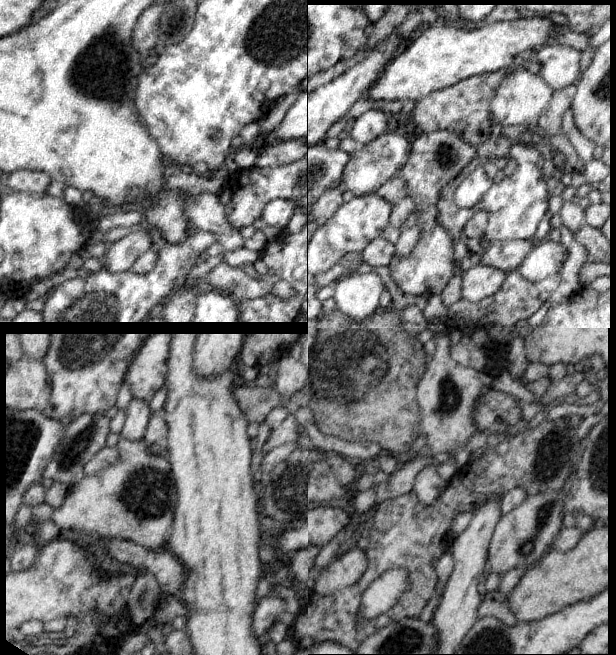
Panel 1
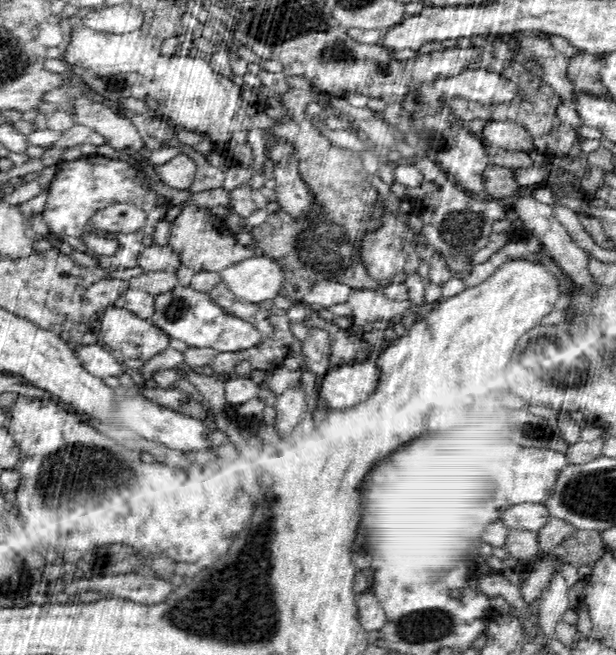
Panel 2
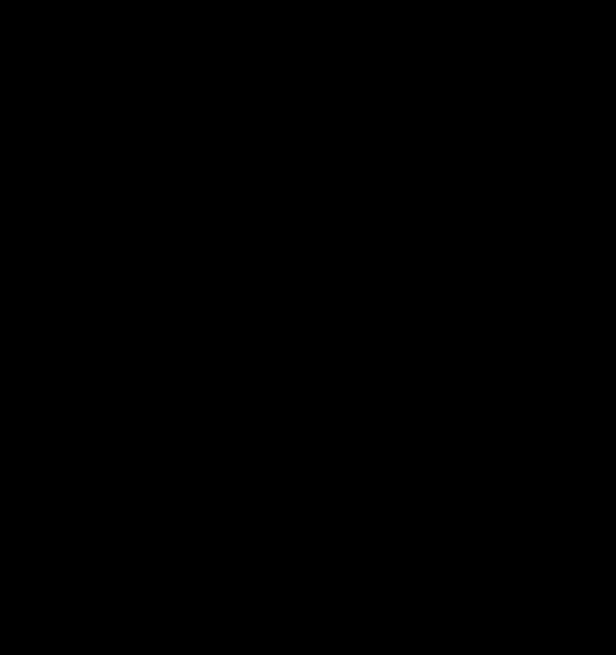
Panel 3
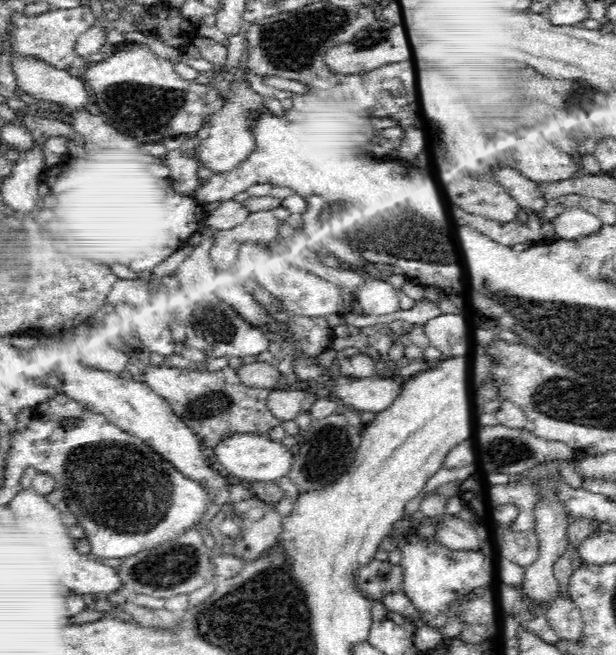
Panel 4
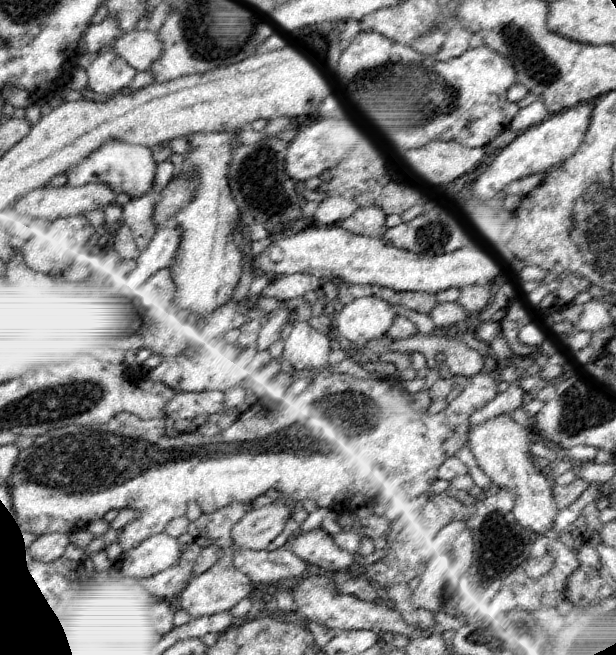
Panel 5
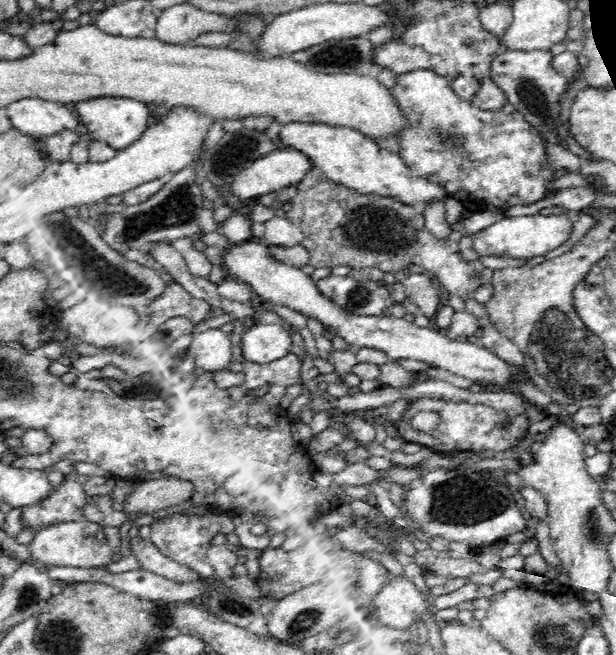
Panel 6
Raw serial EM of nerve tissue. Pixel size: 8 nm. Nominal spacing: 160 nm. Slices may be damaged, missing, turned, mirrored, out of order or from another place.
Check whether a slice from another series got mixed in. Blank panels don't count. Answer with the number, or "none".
none

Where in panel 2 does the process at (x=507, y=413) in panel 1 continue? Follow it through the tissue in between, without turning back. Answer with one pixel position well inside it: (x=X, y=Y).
(x=324, y=248)

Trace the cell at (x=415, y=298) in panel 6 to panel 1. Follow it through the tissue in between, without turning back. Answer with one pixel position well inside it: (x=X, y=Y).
(x=371, y=165)

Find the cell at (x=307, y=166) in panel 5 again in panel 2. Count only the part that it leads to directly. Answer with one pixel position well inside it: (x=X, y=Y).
(x=181, y=432)

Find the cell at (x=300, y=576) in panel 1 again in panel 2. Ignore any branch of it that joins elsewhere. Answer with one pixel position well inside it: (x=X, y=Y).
(x=499, y=183)

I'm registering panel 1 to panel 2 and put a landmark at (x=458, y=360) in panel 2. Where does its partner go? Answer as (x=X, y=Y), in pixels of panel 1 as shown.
(x=191, y=420)

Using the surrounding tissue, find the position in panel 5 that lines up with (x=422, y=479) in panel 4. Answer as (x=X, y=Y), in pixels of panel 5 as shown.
(x=170, y=224)

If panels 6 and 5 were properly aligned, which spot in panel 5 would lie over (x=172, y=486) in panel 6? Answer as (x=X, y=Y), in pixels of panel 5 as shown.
(x=288, y=498)

